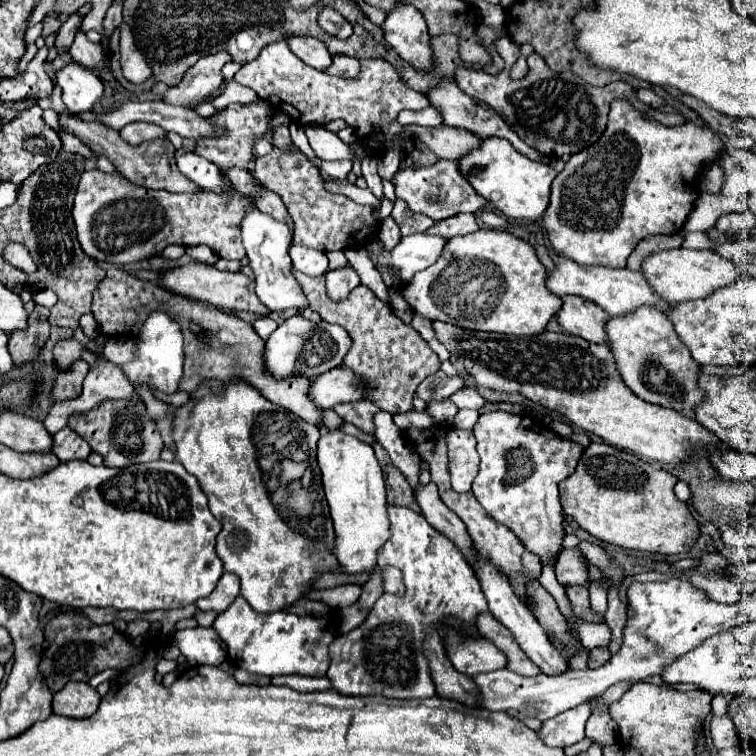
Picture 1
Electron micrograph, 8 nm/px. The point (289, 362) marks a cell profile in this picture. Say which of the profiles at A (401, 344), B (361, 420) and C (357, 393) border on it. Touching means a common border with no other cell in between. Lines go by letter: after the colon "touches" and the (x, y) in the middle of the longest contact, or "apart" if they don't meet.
A: touches (347, 332)
B: apart
C: touches (326, 370)

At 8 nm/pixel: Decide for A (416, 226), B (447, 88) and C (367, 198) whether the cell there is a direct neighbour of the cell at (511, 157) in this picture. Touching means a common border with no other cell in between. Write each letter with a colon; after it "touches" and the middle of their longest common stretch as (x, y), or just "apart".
A: apart
B: touches (516, 150)
C: apart

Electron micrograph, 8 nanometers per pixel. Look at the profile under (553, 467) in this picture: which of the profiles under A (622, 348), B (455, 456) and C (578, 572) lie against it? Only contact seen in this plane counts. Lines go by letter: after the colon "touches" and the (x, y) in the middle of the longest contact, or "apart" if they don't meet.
A: apart
B: touches (479, 459)
C: touches (558, 556)

